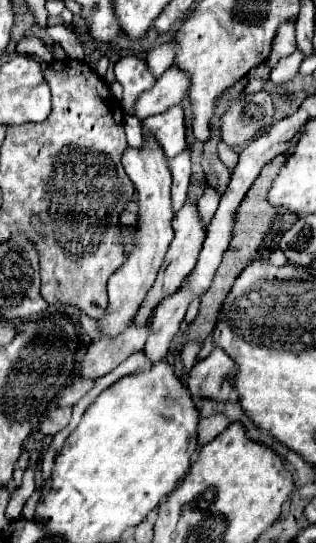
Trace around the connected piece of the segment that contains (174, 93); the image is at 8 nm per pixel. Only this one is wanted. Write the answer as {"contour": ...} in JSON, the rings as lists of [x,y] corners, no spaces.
{"contour":[[[175,66],[167,68],[167,72],[155,82],[155,86],[143,92],[133,106],[133,116],[145,120],[149,116],[161,114],[171,106],[179,104],[187,96],[187,74],[179,74]]]}

